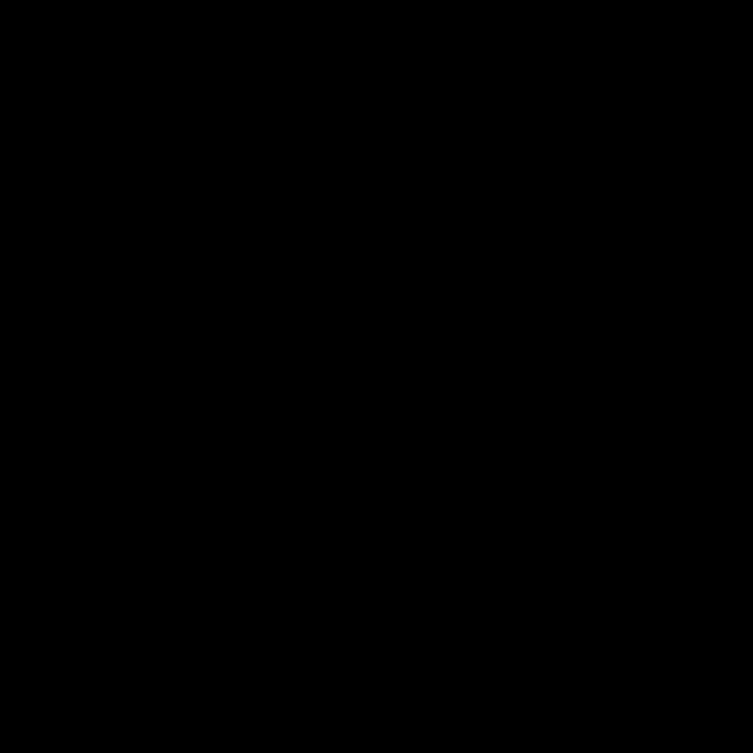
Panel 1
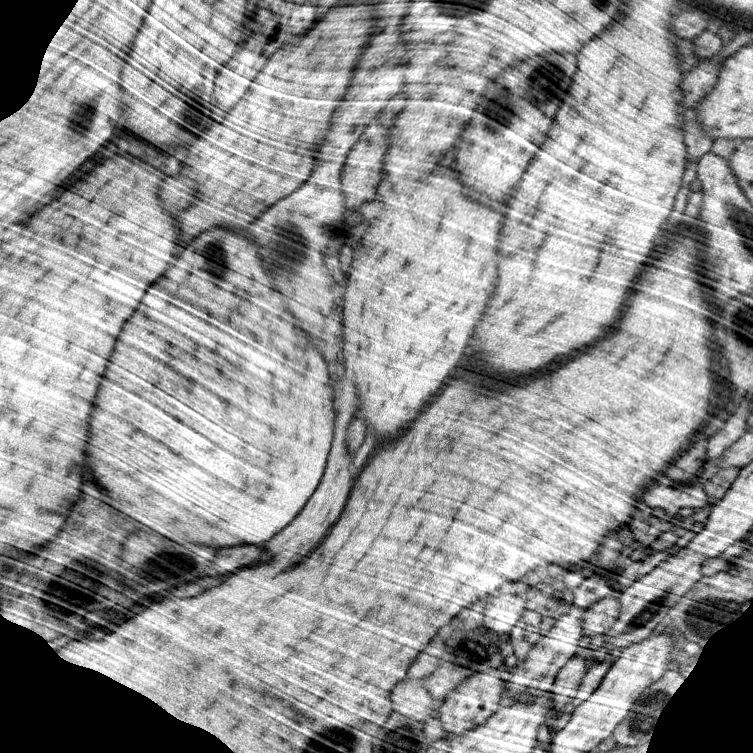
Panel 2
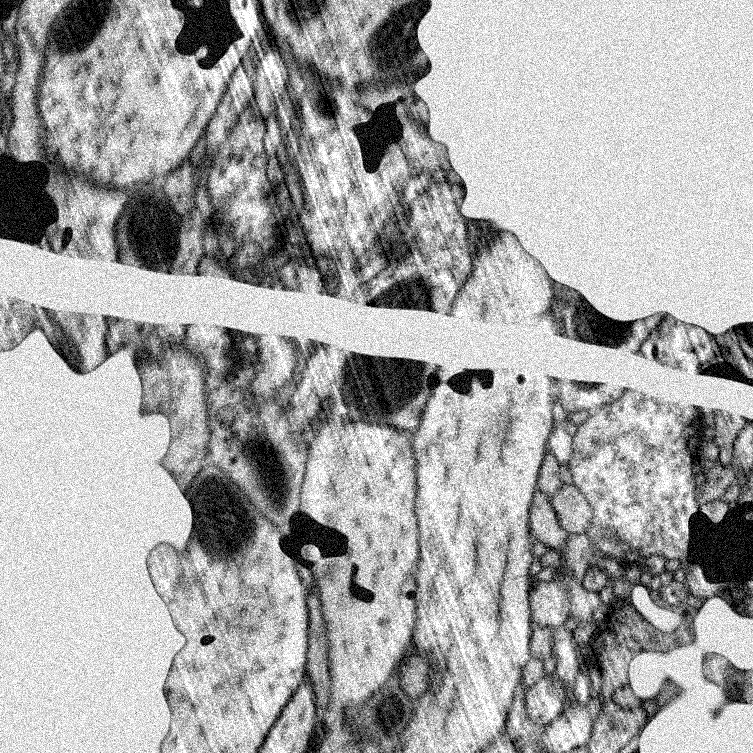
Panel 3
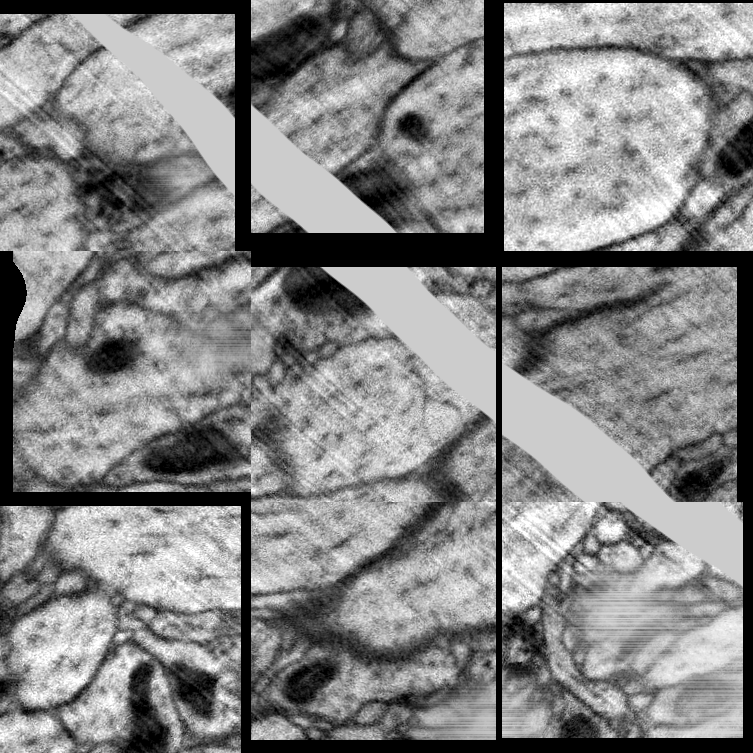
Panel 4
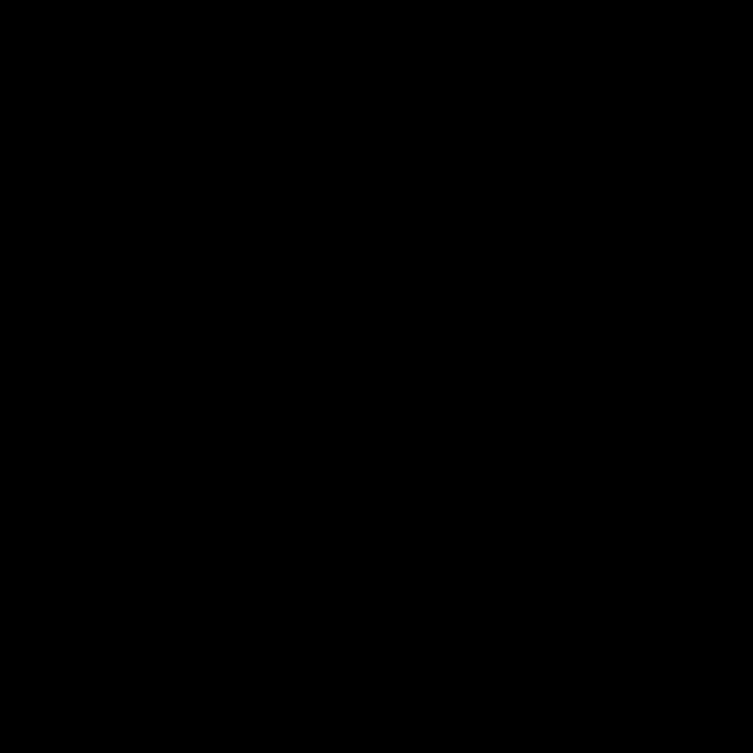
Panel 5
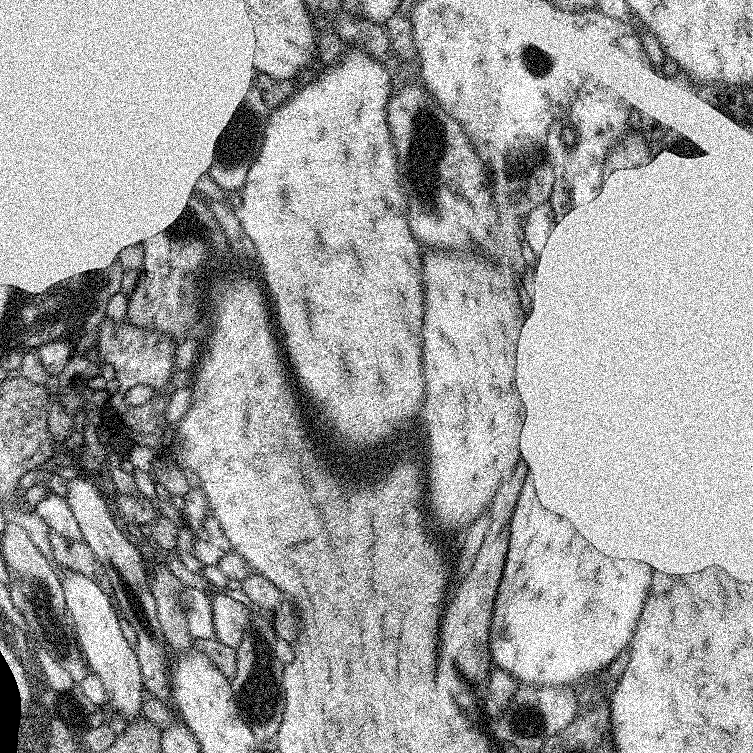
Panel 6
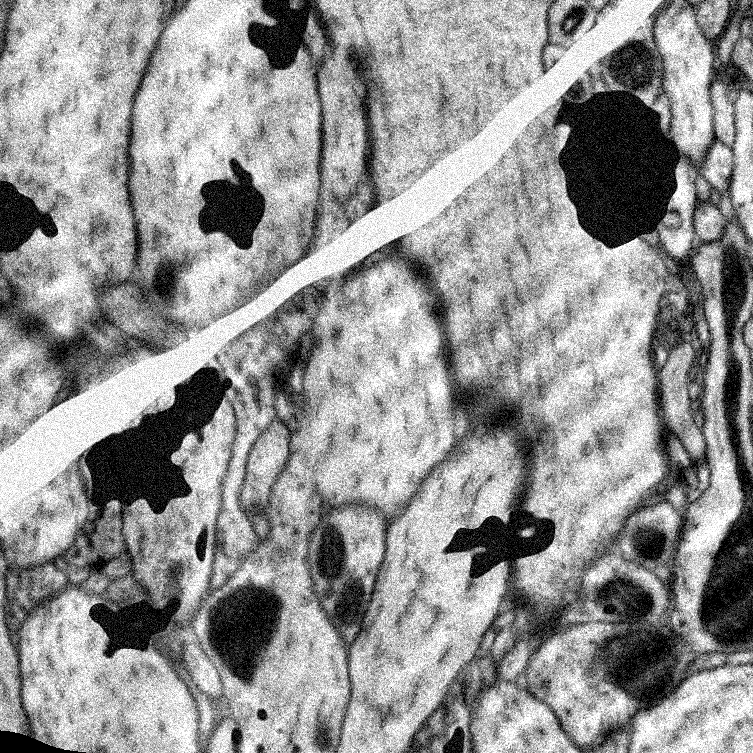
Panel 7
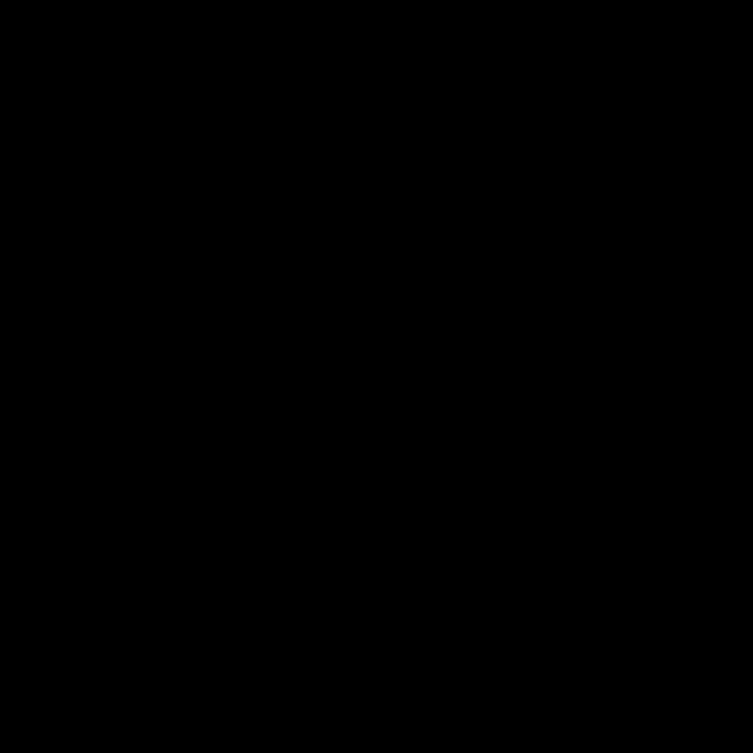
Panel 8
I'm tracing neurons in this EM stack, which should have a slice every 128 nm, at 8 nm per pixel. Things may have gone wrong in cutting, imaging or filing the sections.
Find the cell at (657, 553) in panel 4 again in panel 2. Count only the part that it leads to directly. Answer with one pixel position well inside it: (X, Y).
(535, 674)

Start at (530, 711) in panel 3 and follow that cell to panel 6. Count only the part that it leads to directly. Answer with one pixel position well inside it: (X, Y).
(233, 616)

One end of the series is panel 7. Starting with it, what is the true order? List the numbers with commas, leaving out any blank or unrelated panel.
7, 2, 4, 6, 3

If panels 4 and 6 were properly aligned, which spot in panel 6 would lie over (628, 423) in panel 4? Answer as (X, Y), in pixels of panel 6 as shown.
(322, 571)

